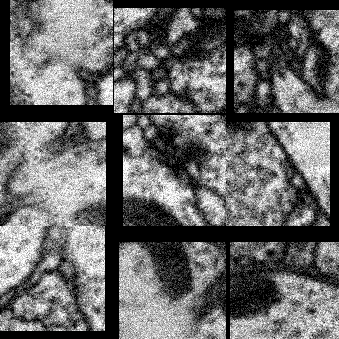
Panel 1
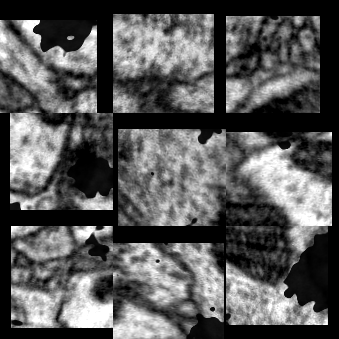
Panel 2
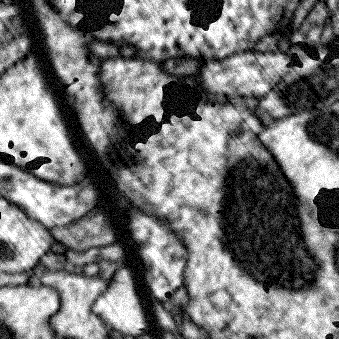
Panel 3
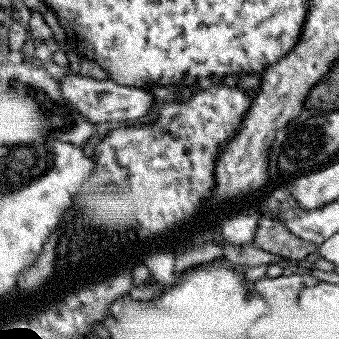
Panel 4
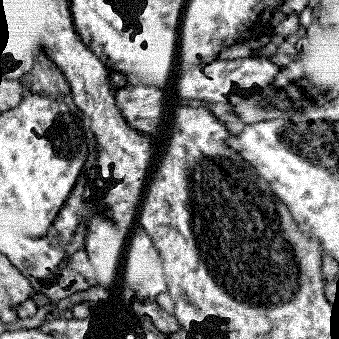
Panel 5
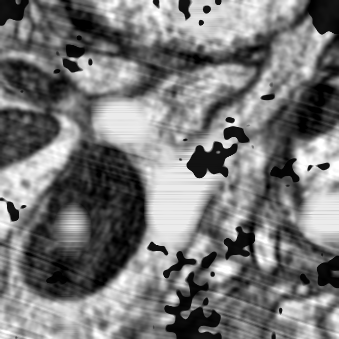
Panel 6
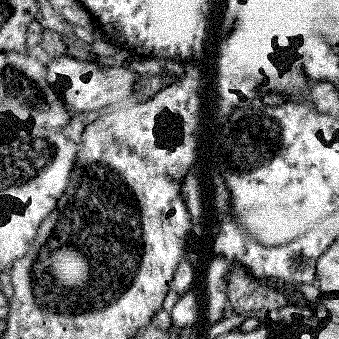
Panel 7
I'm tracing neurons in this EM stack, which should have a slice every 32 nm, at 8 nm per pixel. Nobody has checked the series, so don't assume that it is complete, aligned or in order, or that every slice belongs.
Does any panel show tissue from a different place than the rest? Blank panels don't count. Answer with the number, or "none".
1

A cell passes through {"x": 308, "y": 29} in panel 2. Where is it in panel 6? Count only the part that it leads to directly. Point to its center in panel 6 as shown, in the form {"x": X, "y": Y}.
{"x": 24, "y": 27}

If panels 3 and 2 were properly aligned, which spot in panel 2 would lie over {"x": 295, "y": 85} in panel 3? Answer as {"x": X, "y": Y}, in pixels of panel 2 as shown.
{"x": 265, "y": 108}

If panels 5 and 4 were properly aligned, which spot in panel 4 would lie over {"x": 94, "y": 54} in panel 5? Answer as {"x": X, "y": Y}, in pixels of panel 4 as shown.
{"x": 274, "y": 59}

